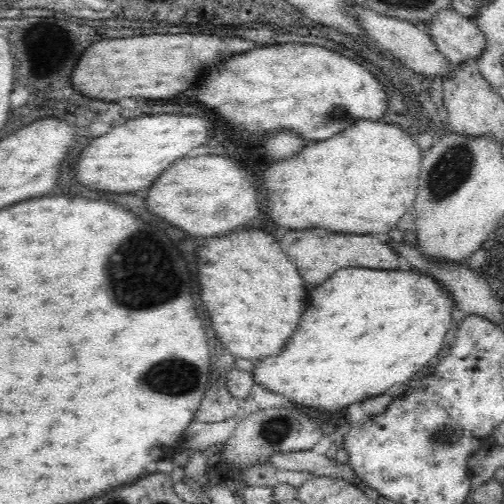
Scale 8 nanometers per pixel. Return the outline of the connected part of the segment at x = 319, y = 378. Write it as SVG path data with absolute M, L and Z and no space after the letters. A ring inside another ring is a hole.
M342 268L329 278L310 294L302 320L296 332L288 338L282 354L254 362L250 372L254 384L283 394L291 400L290 403L300 407L307 406L321 412L346 411L370 396L386 393L394 384L406 385L443 350L455 307L452 307L454 302L450 293L433 277L376 268Z

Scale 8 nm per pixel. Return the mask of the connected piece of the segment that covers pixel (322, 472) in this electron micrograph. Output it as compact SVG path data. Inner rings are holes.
M312 449L298 452L275 452L269 456L266 464L284 470L305 471L314 477L341 478L352 484L363 481L348 463L338 463L336 459L319 455Z

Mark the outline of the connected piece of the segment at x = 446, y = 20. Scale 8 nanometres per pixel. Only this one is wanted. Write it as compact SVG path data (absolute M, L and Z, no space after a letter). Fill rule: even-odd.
M452 9L438 11L426 25L438 52L454 66L469 59L476 60L486 45L474 20Z

